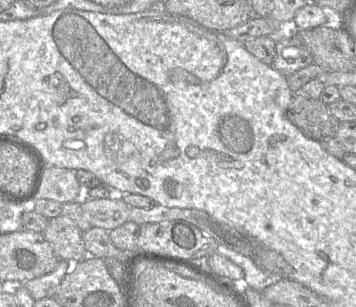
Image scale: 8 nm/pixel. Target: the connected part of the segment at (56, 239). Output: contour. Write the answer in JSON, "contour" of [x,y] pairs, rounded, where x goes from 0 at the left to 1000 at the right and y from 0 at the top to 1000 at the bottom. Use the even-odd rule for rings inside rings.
{"contour":[[[171,700],[135,713],[121,765],[169,847],[213,857],[247,834],[233,756],[208,723]]]}

